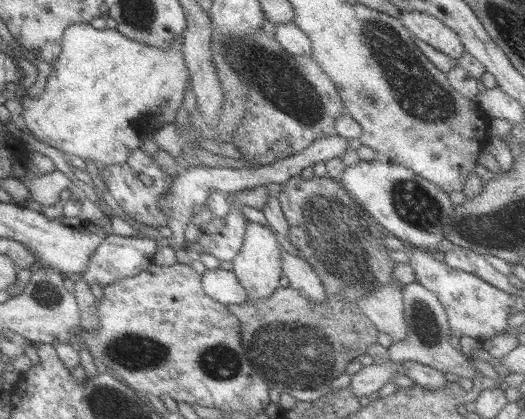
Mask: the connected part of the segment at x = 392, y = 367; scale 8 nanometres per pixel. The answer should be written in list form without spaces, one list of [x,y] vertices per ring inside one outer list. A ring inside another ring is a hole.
[[[389,361],[382,365],[374,362],[369,365],[364,364],[358,372],[351,376],[349,387],[357,397],[369,396],[390,382],[397,373],[404,373],[399,362]]]

